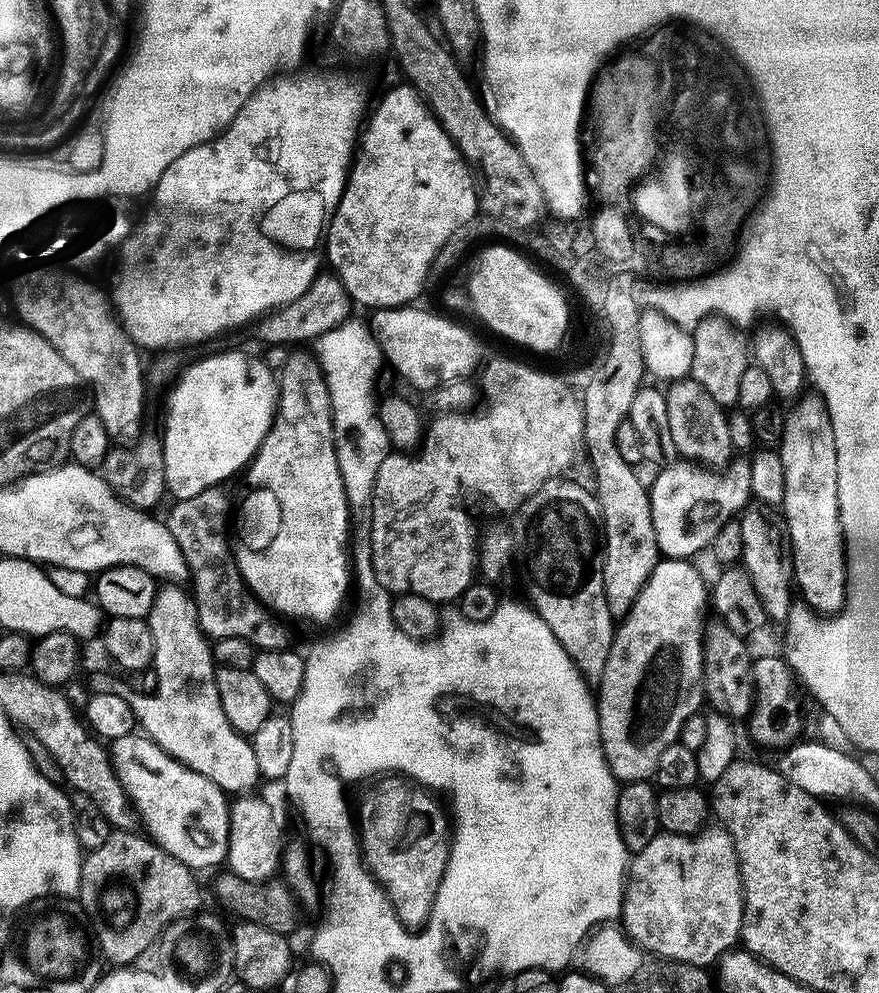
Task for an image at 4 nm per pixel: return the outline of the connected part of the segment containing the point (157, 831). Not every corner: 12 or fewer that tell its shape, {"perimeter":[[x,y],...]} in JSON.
{"perimeter":[[143,734],[110,755],[151,839],[227,861],[230,800]]}

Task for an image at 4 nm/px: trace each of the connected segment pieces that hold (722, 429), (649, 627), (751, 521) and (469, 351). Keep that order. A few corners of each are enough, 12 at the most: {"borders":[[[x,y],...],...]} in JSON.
{"borders":[[[695,382],[666,395],[676,456],[708,470],[734,456],[725,409]],[[662,558],[598,682],[617,781],[651,781],[705,703],[710,588]],[[745,511],[742,567],[769,621],[794,603],[792,546],[779,519]],[[417,306],[371,313],[383,359],[417,390],[467,377],[480,348]]]}

